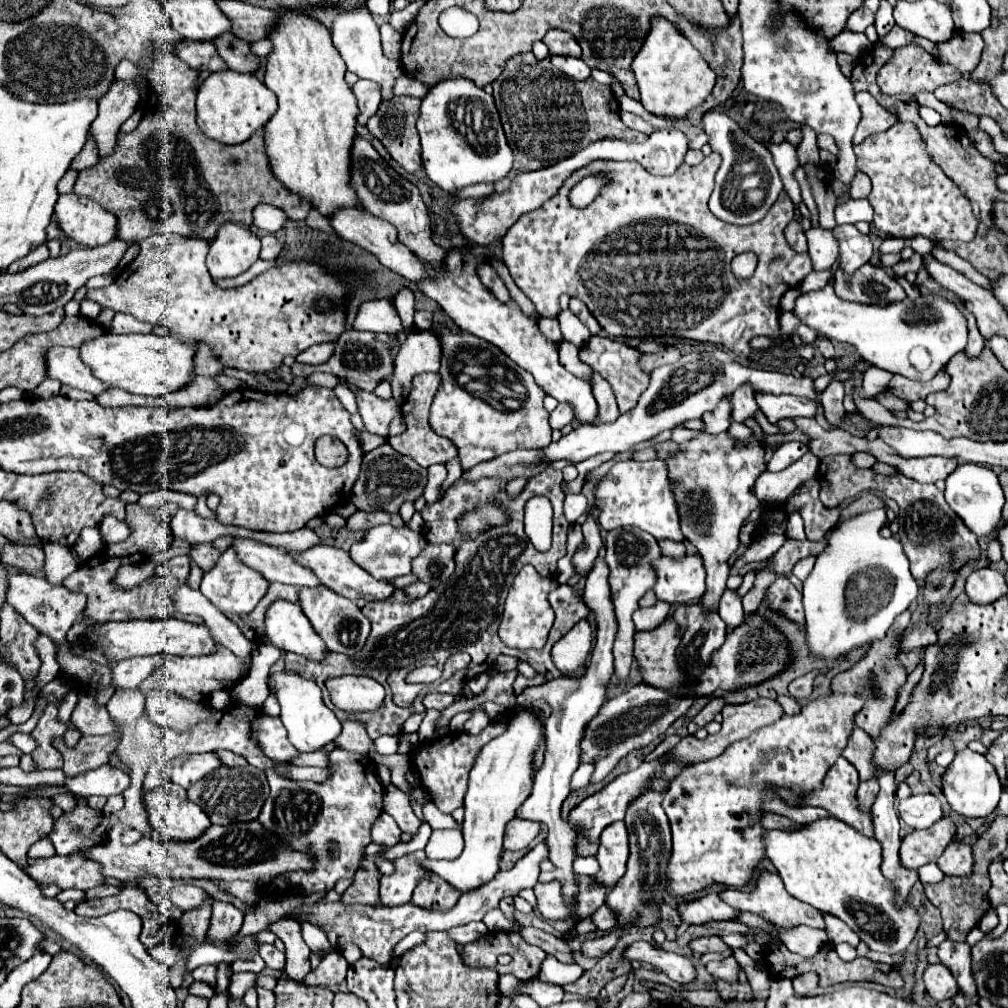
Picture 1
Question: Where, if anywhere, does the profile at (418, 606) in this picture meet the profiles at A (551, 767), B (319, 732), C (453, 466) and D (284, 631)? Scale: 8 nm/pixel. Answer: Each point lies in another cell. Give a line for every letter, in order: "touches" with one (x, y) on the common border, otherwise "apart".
A: touches (555, 677)
B: touches (320, 689)
C: touches (447, 489)
D: touches (308, 657)

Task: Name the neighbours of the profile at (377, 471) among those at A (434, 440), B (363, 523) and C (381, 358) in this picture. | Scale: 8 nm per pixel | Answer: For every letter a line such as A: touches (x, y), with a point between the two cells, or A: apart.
A: touches (407, 455)
B: touches (378, 509)
C: apart

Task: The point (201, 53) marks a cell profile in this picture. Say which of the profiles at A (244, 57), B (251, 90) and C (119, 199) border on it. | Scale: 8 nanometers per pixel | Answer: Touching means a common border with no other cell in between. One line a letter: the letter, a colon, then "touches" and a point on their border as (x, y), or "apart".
A: touches (219, 54)
B: touches (219, 70)
C: touches (181, 58)

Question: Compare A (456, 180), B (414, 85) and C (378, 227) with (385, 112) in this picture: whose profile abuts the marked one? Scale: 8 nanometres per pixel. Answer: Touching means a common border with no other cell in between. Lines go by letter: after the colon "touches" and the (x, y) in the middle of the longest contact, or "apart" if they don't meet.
A: touches (419, 136)
B: touches (408, 95)
C: apart

